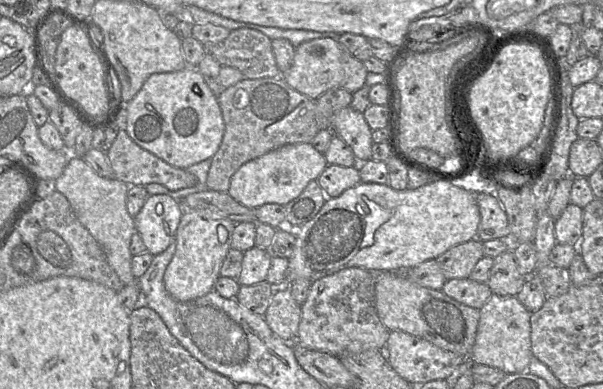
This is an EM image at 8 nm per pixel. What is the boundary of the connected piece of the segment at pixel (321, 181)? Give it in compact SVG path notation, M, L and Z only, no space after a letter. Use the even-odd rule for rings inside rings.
M327 165L317 181L327 198L335 198L359 184L361 179L358 165L351 167Z

